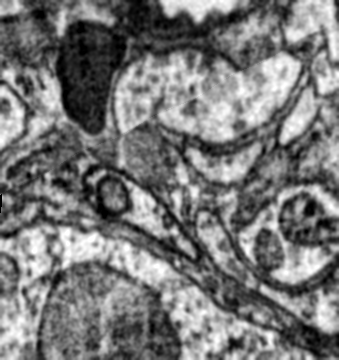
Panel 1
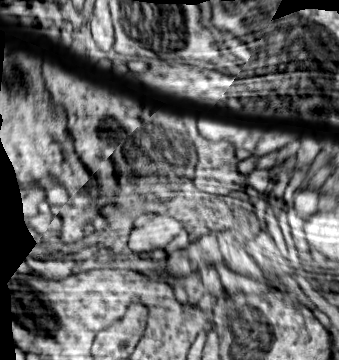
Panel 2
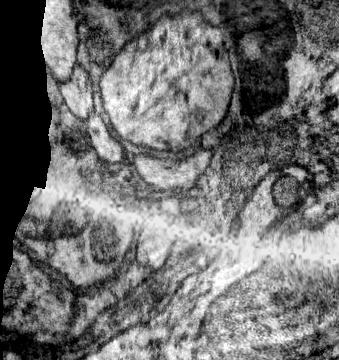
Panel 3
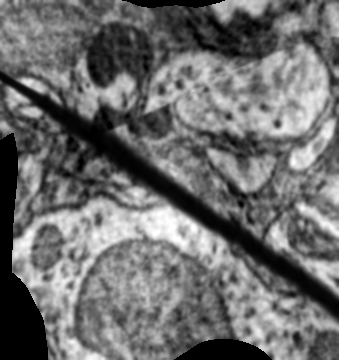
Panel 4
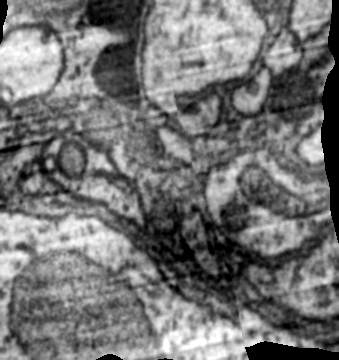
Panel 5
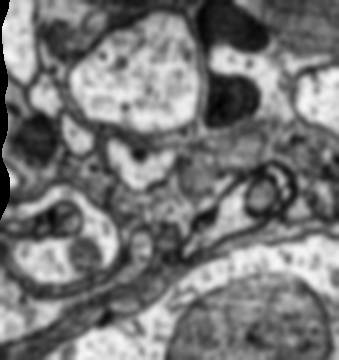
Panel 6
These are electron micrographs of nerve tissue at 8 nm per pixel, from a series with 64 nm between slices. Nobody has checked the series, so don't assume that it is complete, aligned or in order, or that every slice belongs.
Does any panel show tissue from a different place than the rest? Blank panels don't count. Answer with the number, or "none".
2

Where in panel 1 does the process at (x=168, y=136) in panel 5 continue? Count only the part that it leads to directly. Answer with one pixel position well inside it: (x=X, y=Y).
(x=227, y=169)

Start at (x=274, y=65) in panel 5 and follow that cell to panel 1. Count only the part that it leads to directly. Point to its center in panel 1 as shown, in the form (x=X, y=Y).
(x=327, y=77)

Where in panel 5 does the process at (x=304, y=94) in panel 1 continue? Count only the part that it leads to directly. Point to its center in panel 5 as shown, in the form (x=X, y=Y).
(x=248, y=99)

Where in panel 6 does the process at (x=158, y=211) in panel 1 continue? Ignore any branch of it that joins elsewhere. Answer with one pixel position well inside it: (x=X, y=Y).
(x=227, y=221)

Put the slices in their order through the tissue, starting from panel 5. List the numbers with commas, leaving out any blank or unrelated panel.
5, 6, 4, 3, 1

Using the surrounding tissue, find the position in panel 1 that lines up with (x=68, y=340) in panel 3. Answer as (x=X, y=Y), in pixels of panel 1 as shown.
(x=317, y=340)

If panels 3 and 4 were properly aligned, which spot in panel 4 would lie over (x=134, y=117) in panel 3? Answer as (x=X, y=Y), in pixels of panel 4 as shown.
(x=288, y=110)

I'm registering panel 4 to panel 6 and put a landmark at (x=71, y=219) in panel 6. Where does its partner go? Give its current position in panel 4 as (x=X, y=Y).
(x=295, y=240)

